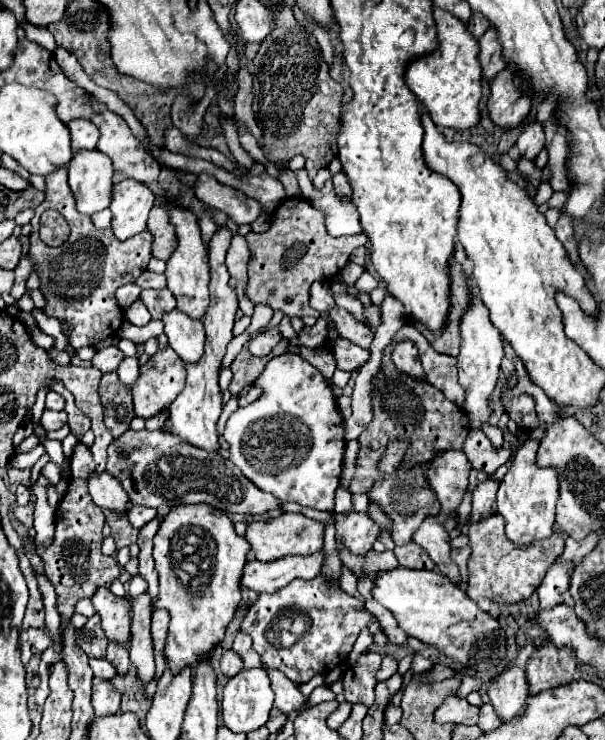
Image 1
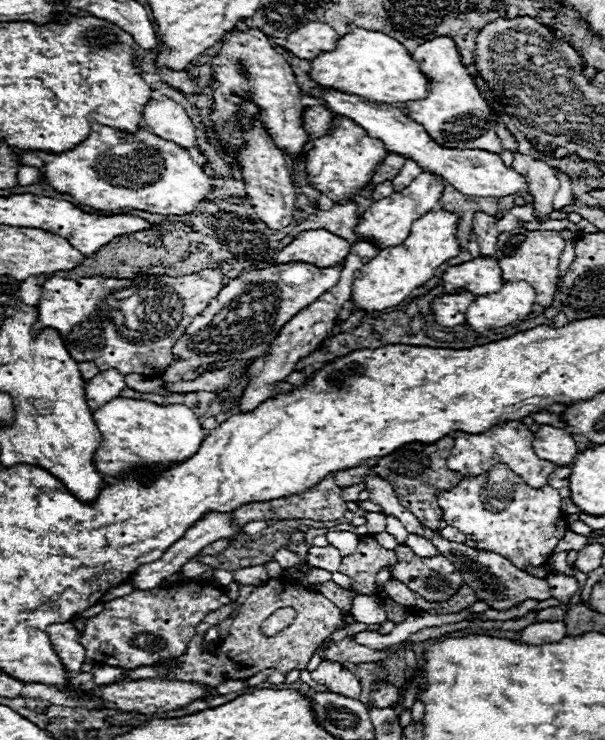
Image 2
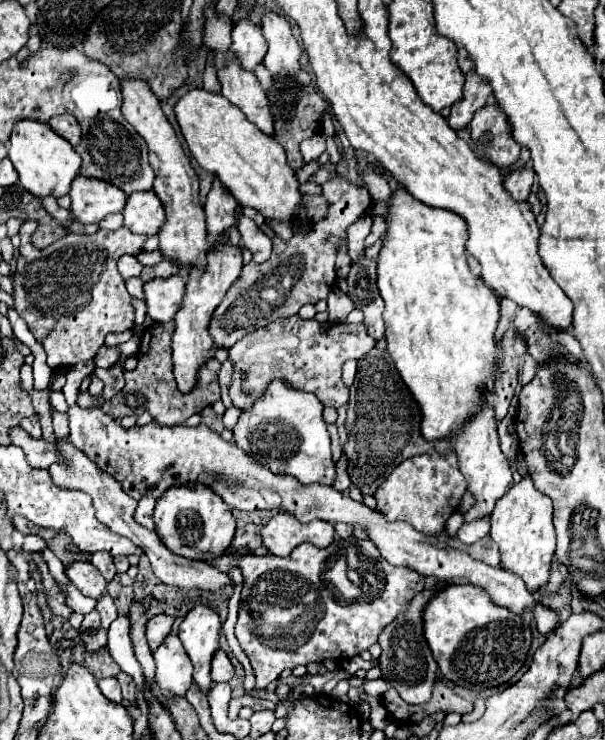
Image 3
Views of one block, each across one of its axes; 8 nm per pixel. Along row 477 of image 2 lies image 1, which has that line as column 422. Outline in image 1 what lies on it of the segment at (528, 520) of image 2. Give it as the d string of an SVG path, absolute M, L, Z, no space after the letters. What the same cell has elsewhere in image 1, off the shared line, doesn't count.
M394 440L394 442L388 444L388 454L386 454L386 458L380 462L380 470L384 472L384 478L368 492L370 502L378 502L378 504L384 508L384 512L392 518L394 530L390 530L390 534L392 534L392 540L394 540L396 546L408 544L408 542L412 540L414 530L420 526L422 518L428 516L428 514L434 516L434 514L440 510L440 506L438 506L436 500L434 500L436 506L430 506L430 488L426 486L424 468L422 468L422 466L416 466L414 470L404 472L402 476L396 476L396 474L394 474L394 470L396 470L396 466L400 464L400 460L402 460L406 448L408 448L408 442L398 442L398 440Z

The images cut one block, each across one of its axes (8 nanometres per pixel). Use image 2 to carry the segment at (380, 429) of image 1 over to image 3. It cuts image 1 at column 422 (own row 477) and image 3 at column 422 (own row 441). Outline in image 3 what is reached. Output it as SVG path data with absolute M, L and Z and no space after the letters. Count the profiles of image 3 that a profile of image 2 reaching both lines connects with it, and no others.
M370 350L358 360L358 374L350 386L350 404L346 418L348 442L344 444L344 454L348 456L348 474L352 484L358 486L362 494L374 494L382 484L382 478L394 470L402 460L430 450L446 452L452 448L452 440L446 442L426 442L418 434L418 406L406 390L404 382L398 378L390 356L382 350Z

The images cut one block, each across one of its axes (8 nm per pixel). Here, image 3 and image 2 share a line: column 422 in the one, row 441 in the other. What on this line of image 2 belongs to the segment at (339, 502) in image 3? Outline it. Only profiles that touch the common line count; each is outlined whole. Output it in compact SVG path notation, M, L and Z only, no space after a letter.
M542 424L534 434L534 452L538 458L548 460L556 466L572 466L574 456L578 454L578 446L564 428L554 428Z

